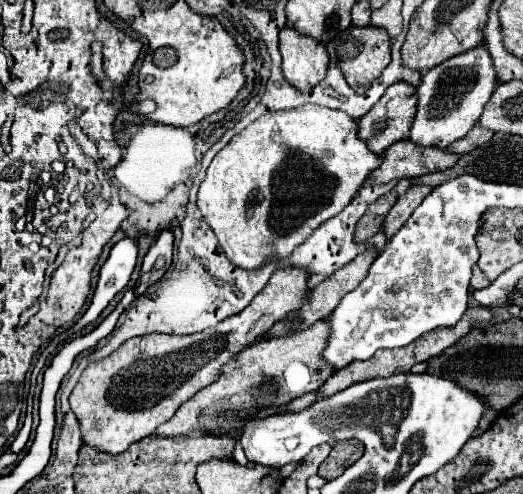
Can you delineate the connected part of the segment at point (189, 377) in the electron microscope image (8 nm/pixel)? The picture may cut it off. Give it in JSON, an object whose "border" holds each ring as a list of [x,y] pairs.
{"border":[[[298,268],[278,270],[242,312],[222,320],[222,324],[206,332],[190,336],[146,334],[130,338],[108,358],[90,362],[70,394],[70,408],[80,422],[84,444],[106,454],[120,454],[130,444],[150,436],[200,388],[214,382],[222,364],[254,344],[274,322],[304,304],[308,296],[306,276],[308,274]]]}

